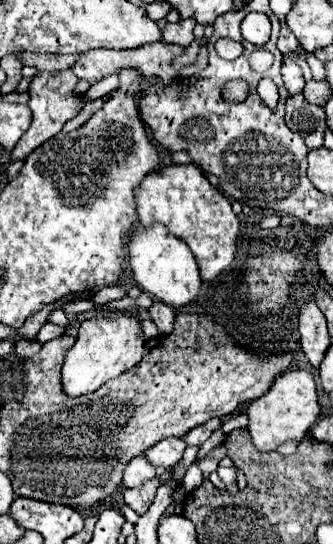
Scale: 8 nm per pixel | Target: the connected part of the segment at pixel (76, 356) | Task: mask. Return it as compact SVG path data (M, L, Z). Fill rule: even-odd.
M111 312L101 318L91 318L81 322L75 344L65 354L65 364L61 370L63 392L69 398L95 392L111 378L117 378L129 368L133 368L141 360L143 348L145 348L145 340L141 334L139 318L129 312Z

